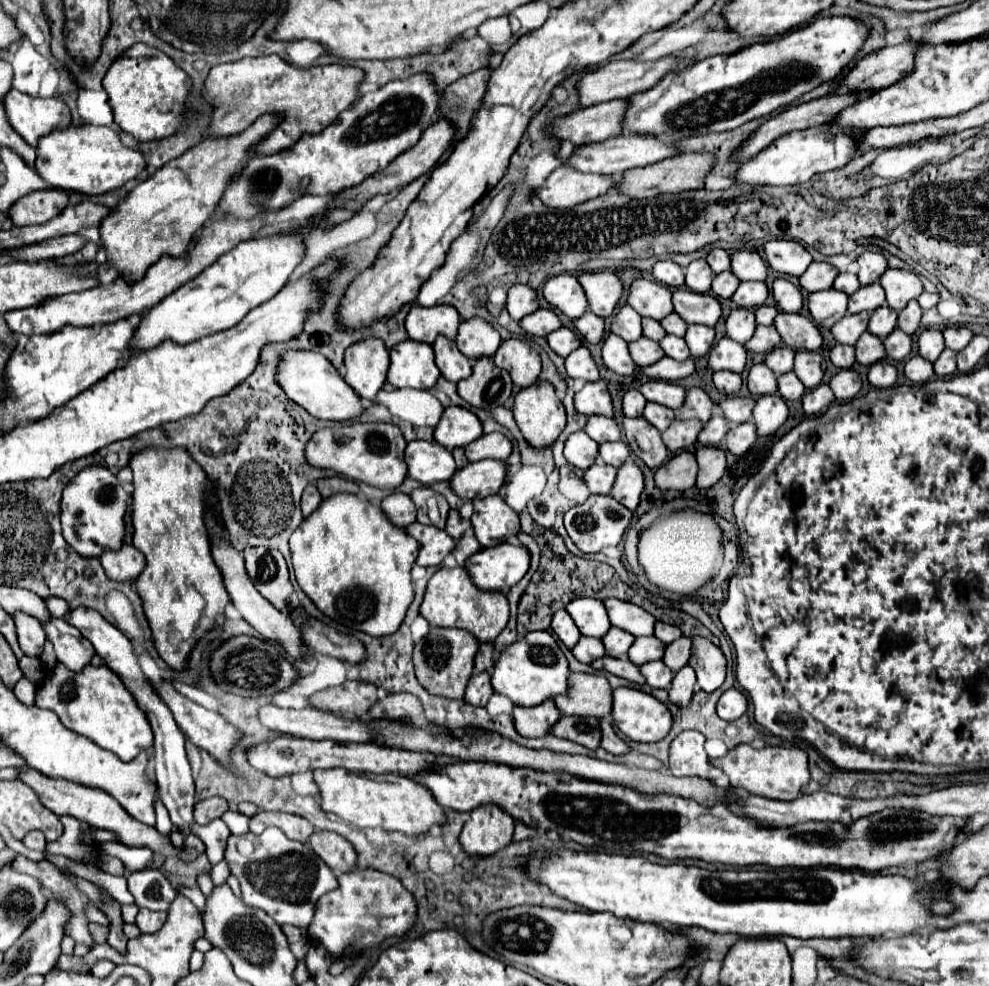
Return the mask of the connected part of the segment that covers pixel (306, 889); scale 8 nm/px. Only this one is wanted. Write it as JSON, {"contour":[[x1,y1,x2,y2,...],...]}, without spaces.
{"contour":[[267,827,261,835,231,835,225,859,229,861,231,873,237,875,241,883,243,901,251,907,261,907,279,925,291,923,295,927,309,927,321,895,339,887,337,877,329,865,315,855,315,851,311,851,305,843,287,839,277,827]]}

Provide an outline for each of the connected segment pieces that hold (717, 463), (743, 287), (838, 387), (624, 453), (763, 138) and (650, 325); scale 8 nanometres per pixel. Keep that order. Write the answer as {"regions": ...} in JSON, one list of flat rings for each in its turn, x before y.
{"regions":[[[699,447,695,451,697,463,699,463,699,477,697,487,707,489,715,485,727,471,727,455,723,449,717,447]],[[743,281,739,285,739,289,733,293,733,301,739,305,739,307,759,307,765,303,769,291,767,291,767,285,761,283,761,281]],[[843,369,829,381,829,387,835,393,835,399,841,403,857,397,857,393,861,391,861,385,863,385,861,375,853,369]],[[615,441,615,443,601,443,599,445,599,457,601,461,613,465,613,467,621,467,627,459,629,459,629,447,623,441]],[[845,93,845,95,829,95,829,97,821,97,821,99,815,99,815,101,809,101,809,103,803,103,803,105,795,105,795,107,789,107,787,111,783,111,783,113,779,113,779,115,775,115,775,117,771,117,771,119,767,119,755,133,753,133,753,137,747,141,747,143,743,143,743,147,737,151,737,155,735,155,735,161,739,161,739,163,743,163,745,159,751,159,753,155,757,155,759,151,763,151,763,149,767,149,775,139,779,139,779,137,783,137,785,133,791,133,791,131,799,131,799,129,809,129,809,127,815,127,815,125,825,125,825,123,829,123,829,121,833,121,843,109,847,109,847,107,851,107,853,103,857,103,857,99,861,97,863,93]],[[645,317,645,319,643,319,643,335,649,337,649,339,655,339,655,341,661,341,667,333,665,333,663,325,661,325,657,319]]]}

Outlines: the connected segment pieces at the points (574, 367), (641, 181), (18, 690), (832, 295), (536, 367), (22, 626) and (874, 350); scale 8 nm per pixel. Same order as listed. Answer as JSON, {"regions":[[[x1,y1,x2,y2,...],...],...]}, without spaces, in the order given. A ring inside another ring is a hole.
{"regions":[[[585,345,575,349,565,359,565,369,567,369,567,375,573,379,583,379,583,381,597,381,599,379,597,363]],[[683,153,679,157,663,159,659,163,641,167,641,169,629,169,625,171,625,177,619,183,619,191,633,197,633,199,647,199,659,193,681,193,685,189,703,189,705,177,715,165,713,153]],[[23,677,16,683,13,692,20,702,26,703,27,706,32,706,35,704,36,689,35,684]],[[825,289,809,295,809,313,817,325,833,327,847,313,847,295,843,291]],[[505,339,493,355,493,361,497,367,507,369,513,377,513,383,519,387,533,385,541,373,539,353,521,339]],[[25,613,13,615,13,621,15,621,15,627,17,627,21,651,27,657,41,657,43,645,45,645,45,639,47,639,43,625,37,619,33,619,31,615,25,615]],[[865,331,859,337,855,349,857,349,857,361,861,365,873,365,877,361,883,361,885,355,887,355,883,339,877,337,877,335,873,335,873,333,869,333,869,331]]]}

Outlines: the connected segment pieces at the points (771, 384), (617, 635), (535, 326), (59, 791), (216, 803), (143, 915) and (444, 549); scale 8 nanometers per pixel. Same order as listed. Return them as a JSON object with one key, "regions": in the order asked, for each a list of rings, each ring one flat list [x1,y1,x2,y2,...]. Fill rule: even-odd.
{"regions":[[[759,363,749,369,747,387,749,387,751,395,755,395,755,397,771,395,771,393,777,393,777,377,773,371,769,371,769,367,765,363]],[[611,627,609,633,601,639,605,645,605,651,609,657,625,657,631,643,635,641,633,635,629,635,627,631,621,631,619,627]],[[537,309,535,313,523,317,523,319,519,321,519,325,521,325,527,333,531,333,531,335,545,337,545,335,549,335,551,331,559,329,559,327,561,327,561,321,559,321,559,317,557,317,555,311,551,311,551,309]],[[21,767,19,779,25,781,37,793,41,803,45,807,49,807,55,815,71,815,71,817,75,817,81,823,87,823,91,827,107,829,107,831,115,833,119,837,119,843,123,843,127,847,149,847,149,849,153,849,155,853,159,853,165,858,177,857,186,863,196,860,201,854,205,853,205,847,191,848,191,845,183,845,181,850,175,848,170,838,161,835,155,827,137,823,137,819,133,819,129,813,125,813,123,807,111,795,105,795,105,791,97,791,97,789,91,789,91,787,81,787,79,783,69,783,65,779,53,779,53,777,47,777,47,775,43,775,35,769,27,771,25,767]],[[221,797,203,799,203,801,199,801,199,803,195,805,193,817,195,817,195,821,197,821,199,825,207,825,207,823,211,823,213,819,219,819,227,809,229,809,229,803,225,803,225,799,221,799]],[[139,909,137,915,137,927,141,929,141,933,153,933,159,931,161,925,165,923,167,913,165,911,149,911,149,909]],[[415,521,407,527,407,533,415,537,419,543,417,565,423,565,423,567,431,567,431,565,439,567,443,557,455,547,455,541,445,531,433,525,423,525]]]}

